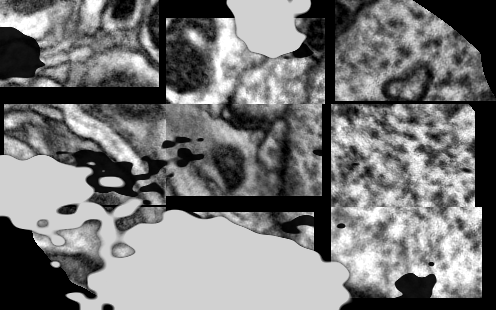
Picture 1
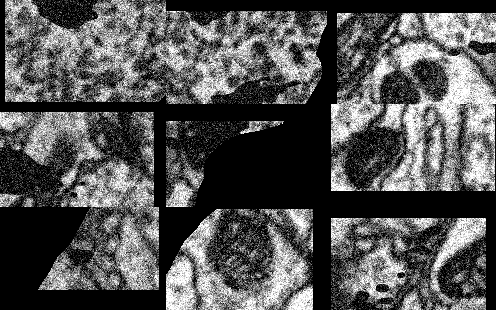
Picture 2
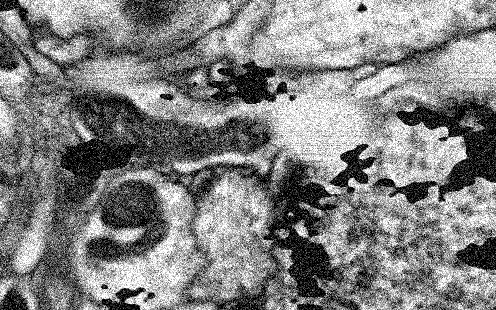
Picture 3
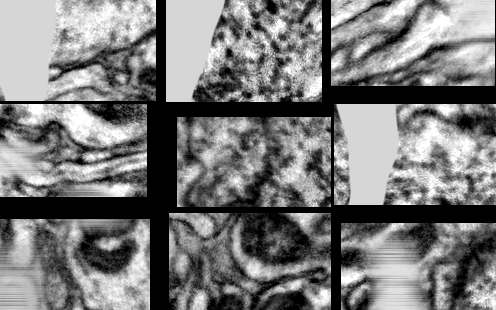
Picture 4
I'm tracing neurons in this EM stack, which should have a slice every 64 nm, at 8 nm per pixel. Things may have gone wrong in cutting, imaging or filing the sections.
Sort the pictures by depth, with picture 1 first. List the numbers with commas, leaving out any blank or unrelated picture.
1, 4, 3, 2

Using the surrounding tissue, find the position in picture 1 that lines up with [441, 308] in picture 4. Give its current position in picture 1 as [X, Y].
[281, 125]

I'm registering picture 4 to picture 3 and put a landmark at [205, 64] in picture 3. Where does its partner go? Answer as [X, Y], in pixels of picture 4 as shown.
[345, 50]

